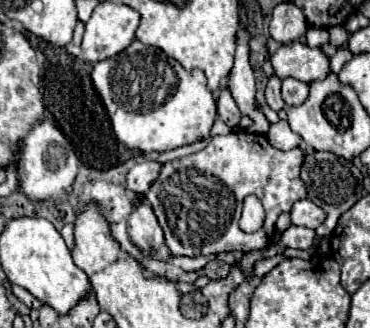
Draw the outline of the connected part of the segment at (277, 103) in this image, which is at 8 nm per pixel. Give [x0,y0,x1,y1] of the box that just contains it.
[266,76,286,112]

